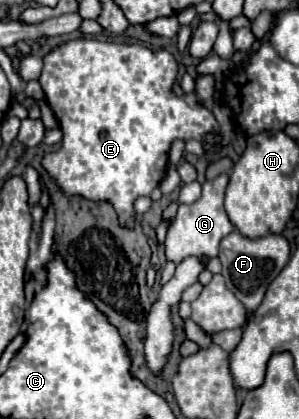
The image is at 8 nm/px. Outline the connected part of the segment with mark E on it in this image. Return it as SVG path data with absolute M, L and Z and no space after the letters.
M94 39L70 41L44 57L44 71L40 85L46 101L60 121L64 139L60 151L54 151L42 159L44 169L64 189L66 195L82 195L92 201L110 201L120 217L128 225L134 223L134 199L150 195L164 177L168 163L168 151L172 141L196 139L204 143L206 135L218 135L220 125L212 111L208 111L196 95L176 97L172 93L174 79L178 75L176 59L168 51L150 51L142 45L104 43Z

